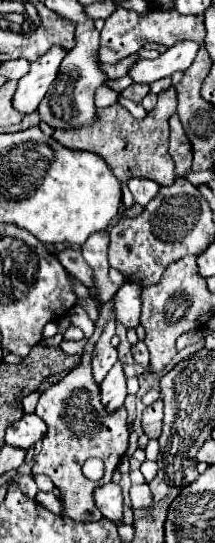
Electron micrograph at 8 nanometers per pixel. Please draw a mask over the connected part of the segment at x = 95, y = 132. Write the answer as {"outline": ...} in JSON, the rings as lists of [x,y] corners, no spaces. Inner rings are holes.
{"outline":[[[98,88],[96,92],[96,104],[100,118],[96,120],[96,126],[86,128],[74,128],[74,130],[56,130],[54,138],[74,150],[88,150],[104,158],[108,162],[110,170],[116,174],[120,182],[126,182],[132,176],[148,178],[158,182],[160,186],[170,186],[176,180],[174,162],[168,154],[168,116],[176,112],[176,94],[174,88],[162,92],[158,96],[158,104],[154,110],[148,112],[144,120],[136,120],[126,108],[122,108],[116,102],[116,94],[110,88]]]}

